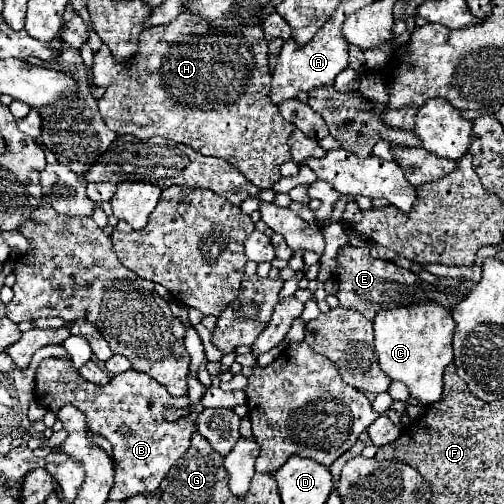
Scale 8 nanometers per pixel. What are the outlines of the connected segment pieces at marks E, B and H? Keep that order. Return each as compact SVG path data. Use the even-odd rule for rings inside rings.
M345 244L343 248L339 248L337 252L337 270L335 270L335 280L337 280L337 298L341 302L343 308L351 308L361 312L367 320L373 320L375 314L381 308L397 308L397 306L411 306L411 304L421 304L421 302L437 302L441 304L445 310L451 310L455 304L459 304L463 300L463 292L453 292L453 294L443 294L437 290L425 290L421 288L421 280L419 274L405 270L401 266L397 266L395 262L387 262L387 260L375 260L371 258L370 247L354 248Z
M45 358L35 372L35 398L55 416L61 406L71 404L79 408L89 428L109 440L115 464L115 484L109 492L109 500L125 500L133 494L155 492L165 474L187 452L191 434L195 432L195 422L189 416L189 396L173 398L157 380L135 370L113 376L105 386L93 386L93 382L81 378L69 358ZM169 408L185 410L185 416L169 422L165 418L165 410Z
M179 14L173 22L165 24L165 26L153 26L153 28L147 28L141 38L139 38L139 48L137 48L137 54L135 54L135 60L131 64L121 64L121 62L115 62L109 48L103 44L99 52L95 52L95 58L93 58L93 68L91 68L91 80L95 86L103 86L105 88L105 94L103 98L97 102L99 104L99 112L105 120L105 124L109 126L109 130L117 132L117 134L133 134L137 138L153 138L153 136L161 136L161 138L167 138L167 140L173 140L173 142L179 142L179 144L185 144L185 146L191 146L193 150L205 154L205 156L217 156L217 158L223 158L227 162L231 162L233 166L237 166L241 172L247 174L247 178L259 188L259 190L267 190L267 188L273 188L275 182L279 182L281 174L279 174L279 166L283 162L287 162L291 158L291 152L289 152L289 146L287 146L287 138L289 134L295 130L295 126L291 122L287 122L285 118L281 118L281 112L279 108L271 102L269 98L269 90L271 90L271 72L269 72L269 66L267 66L267 42L263 40L263 30L261 26L245 26L243 30L221 30L221 28L215 28L215 26L209 26L205 24L205 20L201 18L195 18L195 16L185 16L185 14Z

